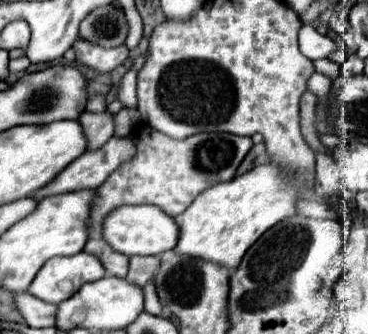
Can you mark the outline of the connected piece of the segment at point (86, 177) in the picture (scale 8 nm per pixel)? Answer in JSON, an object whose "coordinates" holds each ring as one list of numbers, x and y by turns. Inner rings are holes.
{"coordinates":[[112,137,102,149,98,151,86,151,84,155,80,155,78,159,74,159,62,173,58,173,48,185,44,185,42,189,38,189,32,199,34,201,42,201,44,197,52,197,52,195,60,195,60,193,72,193,72,191,80,191,80,189,98,189,108,175,118,169,124,161,128,161,134,155,134,145,130,139,124,137]]}

